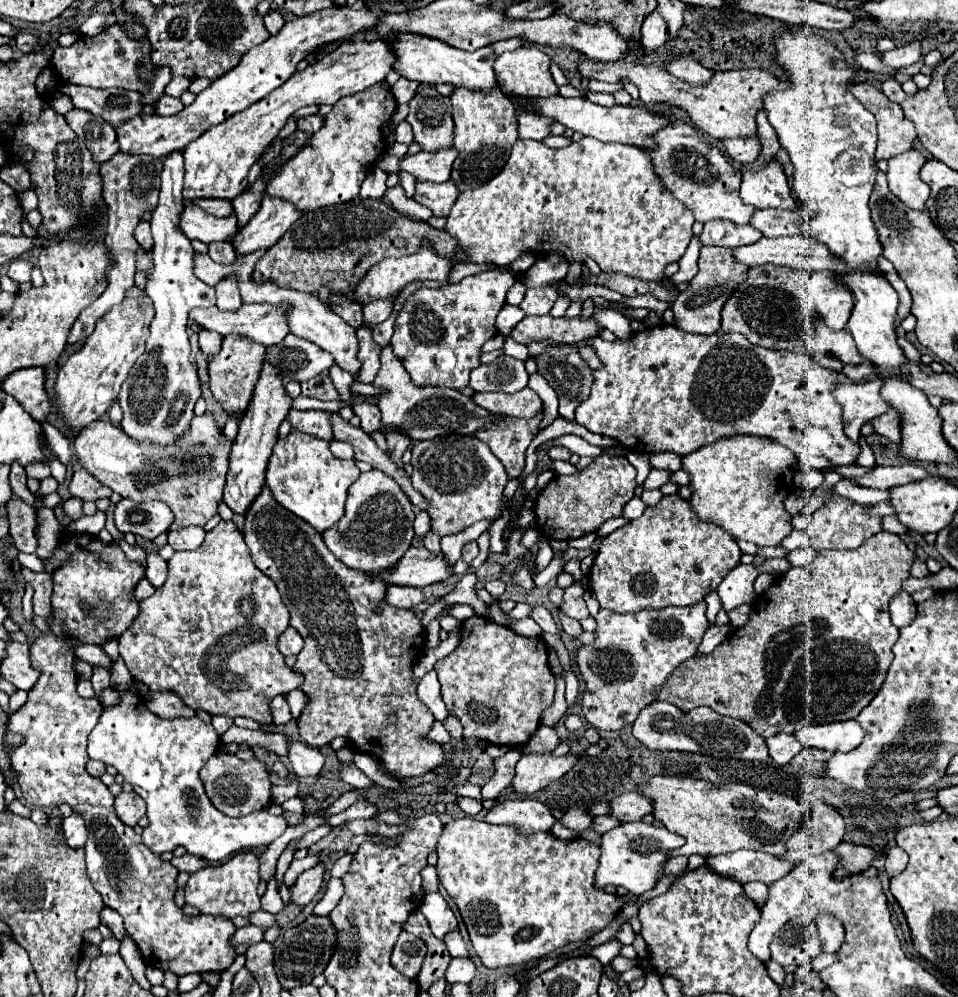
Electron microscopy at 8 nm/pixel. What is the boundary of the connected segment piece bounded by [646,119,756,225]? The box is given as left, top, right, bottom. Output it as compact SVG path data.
M676 119L674 125L666 127L656 135L660 149L646 151L662 183L672 195L692 209L696 221L706 223L712 219L730 219L738 225L748 225L756 207L748 207L740 199L740 171L726 159L726 155L692 125Z

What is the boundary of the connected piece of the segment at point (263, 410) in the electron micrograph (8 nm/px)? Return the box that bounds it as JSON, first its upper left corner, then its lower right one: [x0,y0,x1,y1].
[224,361,292,515]

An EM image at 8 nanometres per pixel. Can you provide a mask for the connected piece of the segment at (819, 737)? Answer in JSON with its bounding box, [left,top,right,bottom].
[796,721,866,753]

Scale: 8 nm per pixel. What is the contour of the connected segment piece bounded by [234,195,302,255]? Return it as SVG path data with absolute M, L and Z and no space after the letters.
M264 195L260 211L252 217L248 227L244 227L244 231L240 231L234 239L236 253L248 255L258 249L268 249L300 217L302 213L296 211L292 203L286 203L280 197Z

